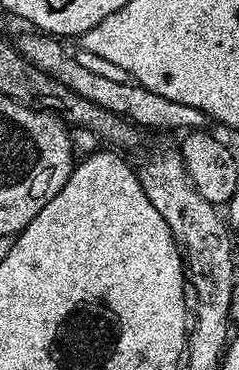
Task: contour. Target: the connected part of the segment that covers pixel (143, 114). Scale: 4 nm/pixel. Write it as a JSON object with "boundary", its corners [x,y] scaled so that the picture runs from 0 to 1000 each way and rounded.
{"boundary":[[[130,89],[105,100],[88,116],[75,116],[75,135],[126,176],[176,186],[209,208],[259,219],[276,241],[393,273],[427,295],[469,300],[485,311],[515,311],[523,322],[569,335],[590,349],[644,343],[686,354],[753,354],[749,359],[799,359],[833,354],[874,341],[870,314],[845,305],[845,295],[808,295],[782,278],[745,284],[745,273],[711,273],[711,262],[678,262],[644,251],[632,235],[590,235],[565,219],[515,224],[510,219],[460,219],[452,208],[423,208],[410,200],[377,197],[377,186],[326,176],[314,146],[293,143],[264,127],[247,103],[222,100],[197,89]]]}

